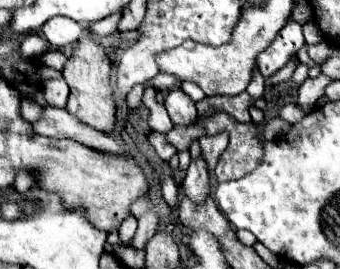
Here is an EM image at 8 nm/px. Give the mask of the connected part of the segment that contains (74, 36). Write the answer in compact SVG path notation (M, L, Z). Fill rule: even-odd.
M56 16L50 18L44 26L42 26L42 34L46 36L46 40L54 46L54 48L62 48L68 44L74 44L80 36L80 24L64 18L64 16Z

